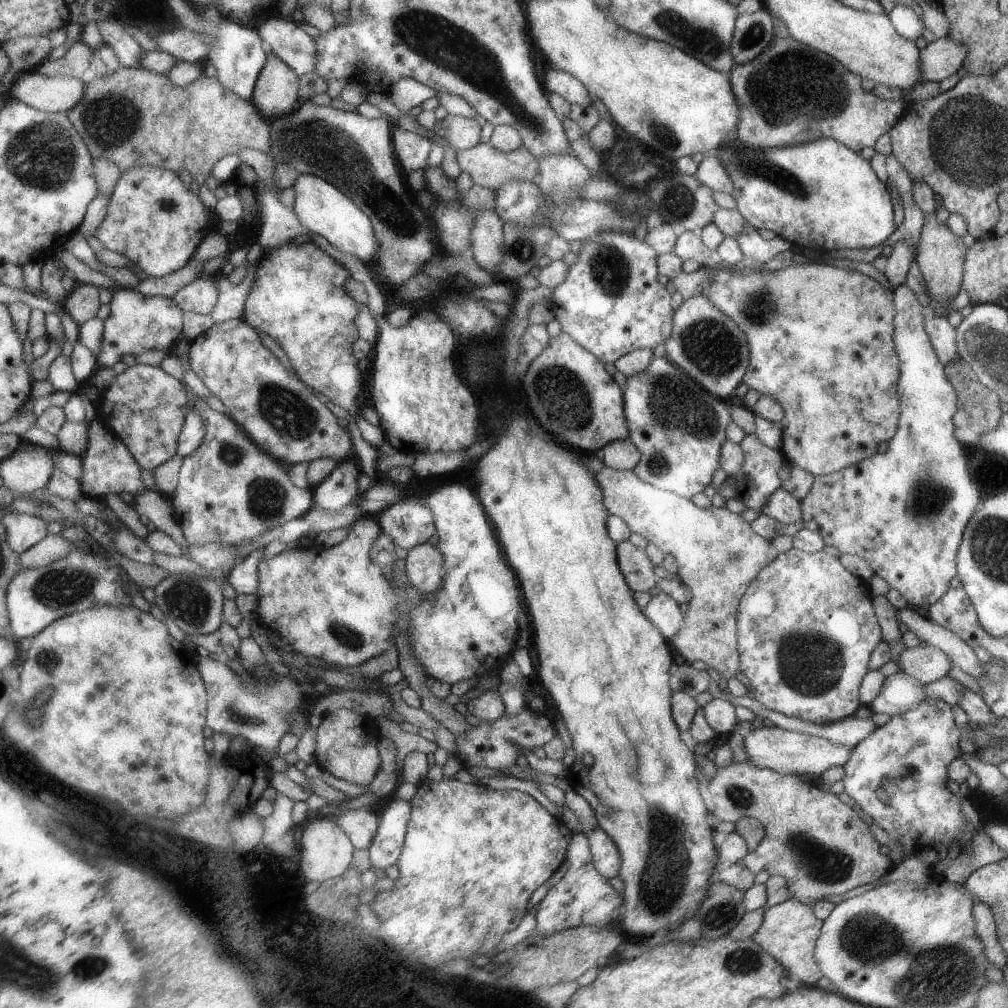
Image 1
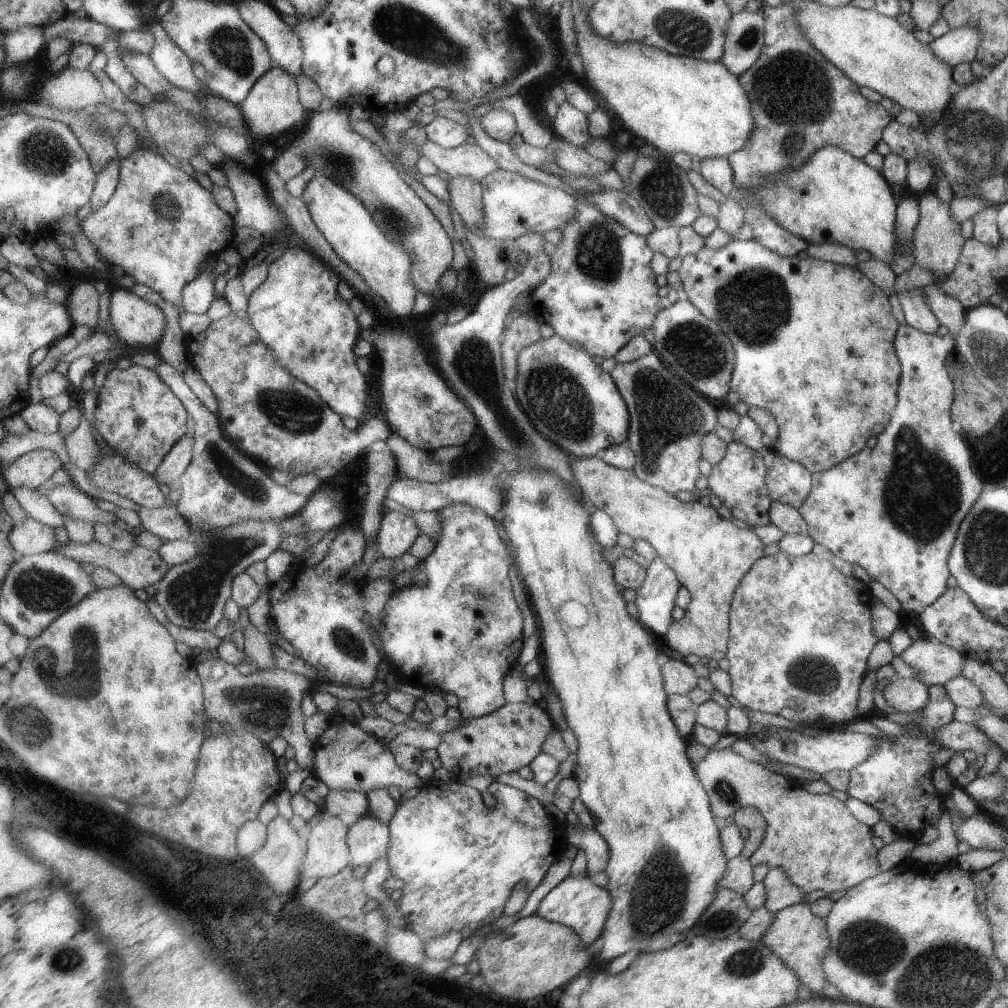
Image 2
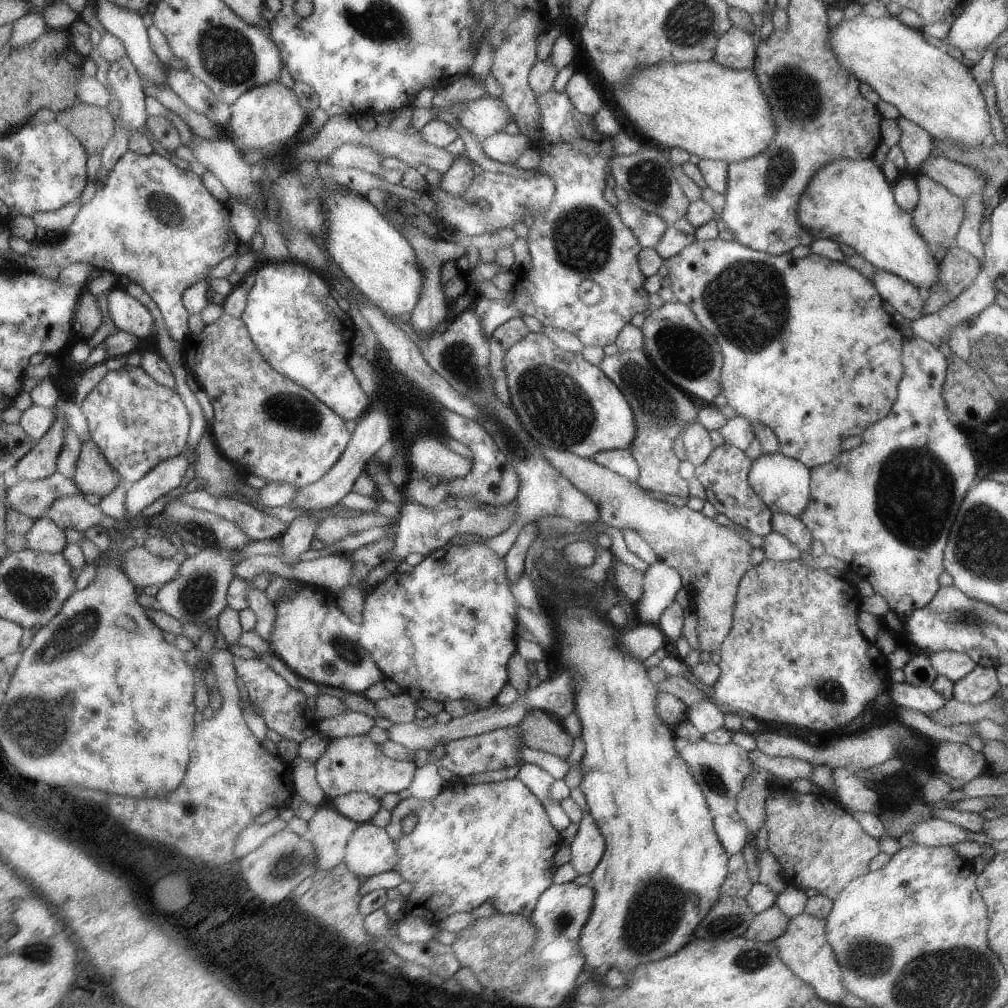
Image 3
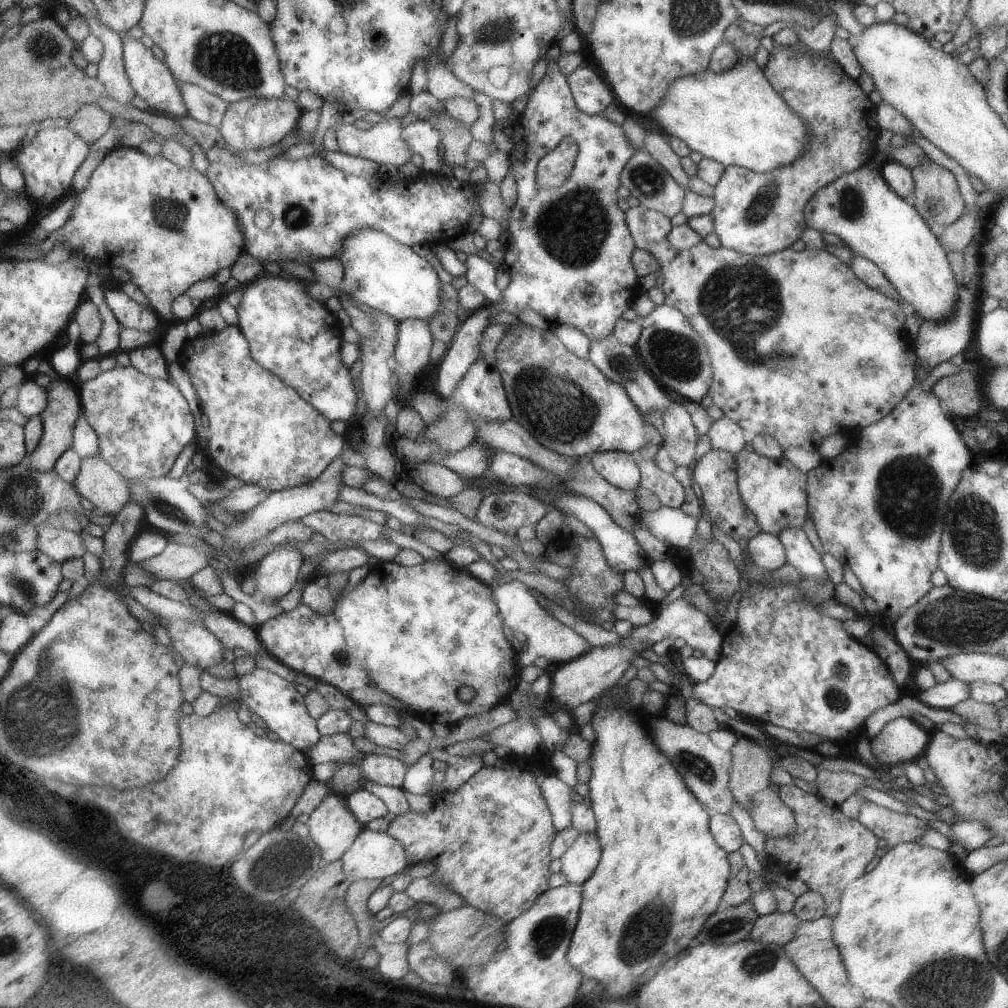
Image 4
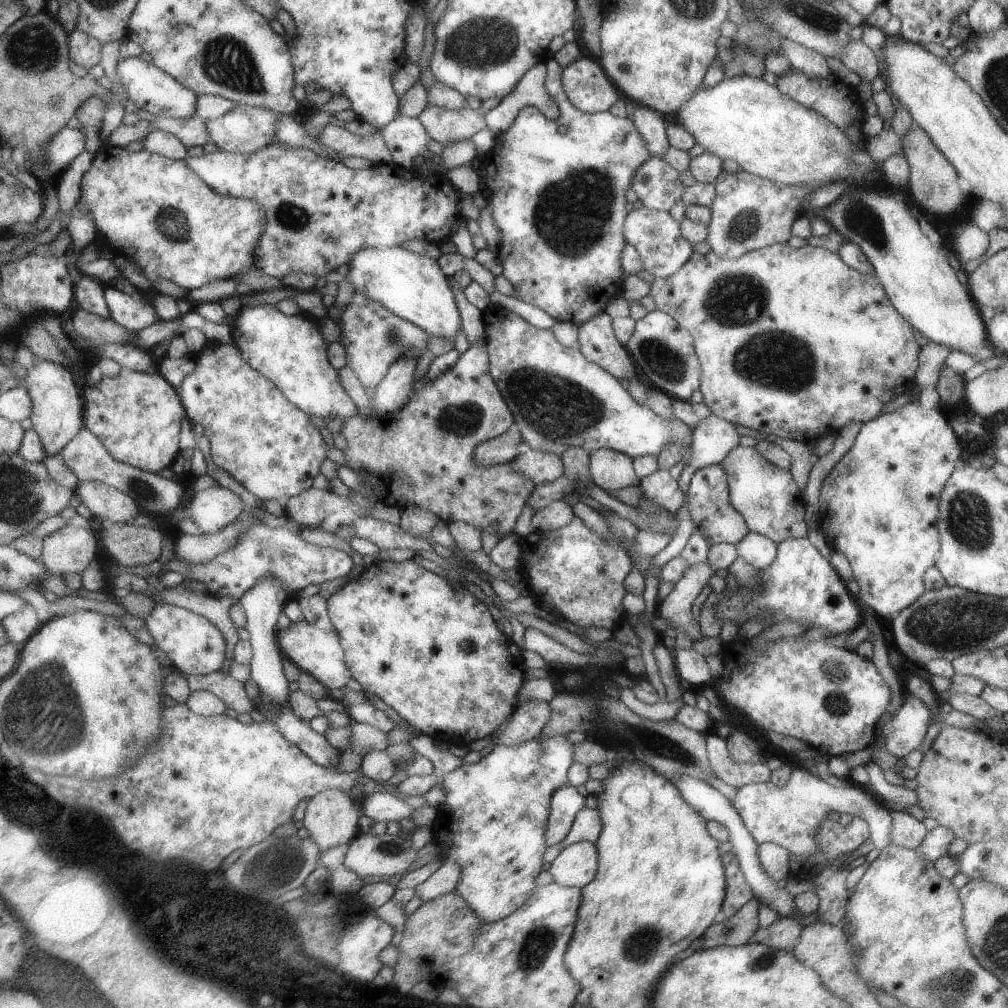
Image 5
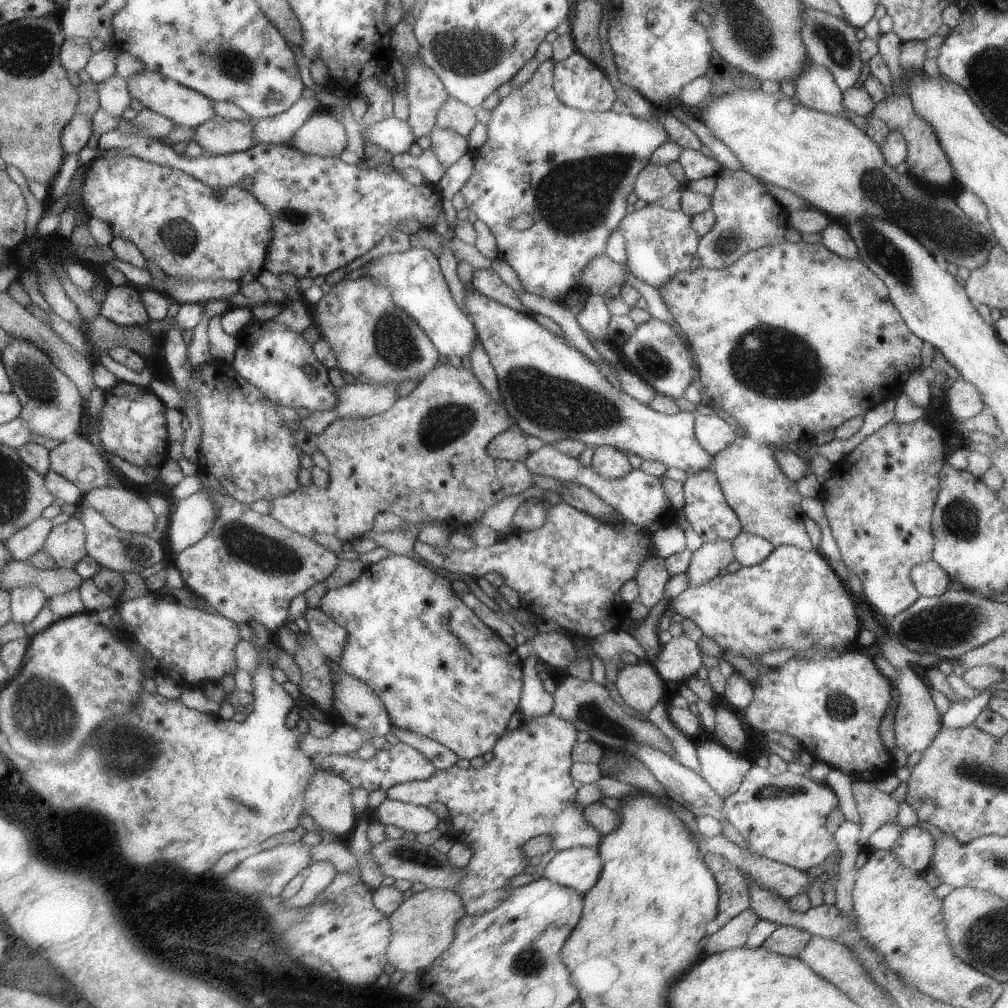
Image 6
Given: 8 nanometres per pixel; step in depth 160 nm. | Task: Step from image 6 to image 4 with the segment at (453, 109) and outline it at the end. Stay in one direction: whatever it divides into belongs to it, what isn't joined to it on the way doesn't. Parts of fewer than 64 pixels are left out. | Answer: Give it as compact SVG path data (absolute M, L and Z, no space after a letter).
M446 110L437 111L433 113L430 119L424 119L430 121L431 125L434 125L442 133L442 144L444 144L445 154L443 156L444 162L450 165L452 168L456 166L464 166L466 162L470 161L467 157L467 150L470 143L475 139L473 137L470 127L464 126L464 124L455 121Z

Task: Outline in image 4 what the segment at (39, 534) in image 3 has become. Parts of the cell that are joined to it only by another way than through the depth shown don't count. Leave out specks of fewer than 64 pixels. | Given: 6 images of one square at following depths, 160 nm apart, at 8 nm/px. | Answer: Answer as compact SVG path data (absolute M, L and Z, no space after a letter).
M50 522L37 526L40 533L39 548L63 565L73 558L82 558L87 553L83 533L57 528Z

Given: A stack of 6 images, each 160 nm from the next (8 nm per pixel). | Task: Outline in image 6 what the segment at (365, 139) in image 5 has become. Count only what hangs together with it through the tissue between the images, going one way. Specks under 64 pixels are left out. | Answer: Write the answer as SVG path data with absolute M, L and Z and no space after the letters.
M332 110L313 114L296 131L292 146L307 155L339 157L346 148L346 130Z

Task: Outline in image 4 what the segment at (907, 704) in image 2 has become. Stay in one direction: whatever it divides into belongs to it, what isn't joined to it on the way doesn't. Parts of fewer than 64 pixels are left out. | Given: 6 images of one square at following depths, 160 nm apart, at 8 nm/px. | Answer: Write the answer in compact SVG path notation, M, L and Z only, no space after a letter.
M954 677L948 682L936 683L918 694L917 699L935 709L951 709L955 704L969 698L969 686Z

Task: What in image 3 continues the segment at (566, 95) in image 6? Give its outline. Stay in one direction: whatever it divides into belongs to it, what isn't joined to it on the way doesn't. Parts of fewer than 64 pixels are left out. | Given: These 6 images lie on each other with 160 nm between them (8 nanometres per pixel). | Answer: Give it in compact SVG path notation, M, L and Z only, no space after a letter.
M580 68L570 77L564 91L576 110L584 116L594 117L604 106L598 86Z

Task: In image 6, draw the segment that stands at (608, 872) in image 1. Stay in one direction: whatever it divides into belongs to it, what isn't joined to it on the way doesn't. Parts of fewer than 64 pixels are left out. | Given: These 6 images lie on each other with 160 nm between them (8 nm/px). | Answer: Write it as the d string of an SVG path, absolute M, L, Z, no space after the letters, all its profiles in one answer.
M580 845L558 851L544 868L543 876L584 895L600 878L602 867L599 850Z

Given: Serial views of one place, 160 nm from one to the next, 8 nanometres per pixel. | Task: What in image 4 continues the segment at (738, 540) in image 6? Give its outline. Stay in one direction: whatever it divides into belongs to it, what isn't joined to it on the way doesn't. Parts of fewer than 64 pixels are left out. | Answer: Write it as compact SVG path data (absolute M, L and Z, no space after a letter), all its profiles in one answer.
M758 533L749 540L748 554L760 569L776 571L787 562L785 548L778 535Z

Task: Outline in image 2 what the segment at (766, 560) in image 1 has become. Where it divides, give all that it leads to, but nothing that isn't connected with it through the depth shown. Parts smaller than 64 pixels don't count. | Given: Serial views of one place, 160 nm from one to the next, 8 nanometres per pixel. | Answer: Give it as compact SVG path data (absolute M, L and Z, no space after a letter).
M595 456L576 459L571 469L584 500L588 501L592 508L602 509L609 514L620 533L629 534L634 539L643 539L652 544L657 556L663 558L666 564L674 570L681 586L689 590L691 601L685 609L685 615L680 620L674 620L665 634L668 646L680 652L684 659L689 654L717 661L727 658L731 623L729 612L735 590L756 560L764 557L766 546L761 543L758 535L752 529L741 529L734 522L723 518L716 511L717 508L710 504L696 501L681 502L663 488L640 480L633 469L616 468Z

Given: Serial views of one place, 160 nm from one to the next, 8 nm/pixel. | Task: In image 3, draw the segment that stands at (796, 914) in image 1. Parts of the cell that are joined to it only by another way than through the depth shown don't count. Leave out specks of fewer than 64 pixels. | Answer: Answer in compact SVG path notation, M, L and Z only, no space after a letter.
M806 912L789 919L786 930L772 943L778 949L778 956L784 964L815 990L815 996L831 1006L841 1005L841 999L848 992L843 985L841 968L834 949L826 938L827 919L819 919Z

